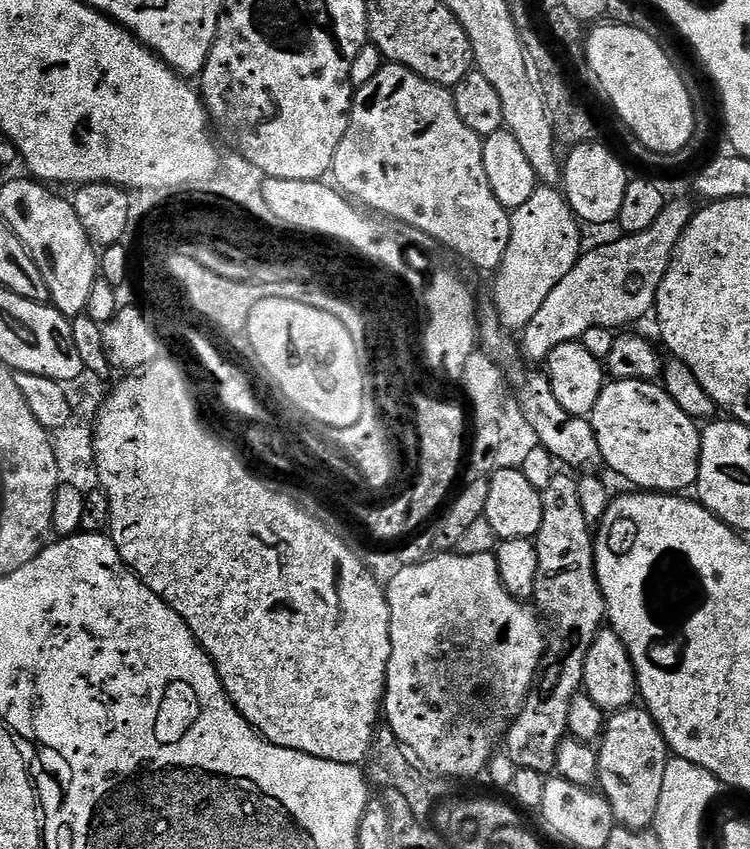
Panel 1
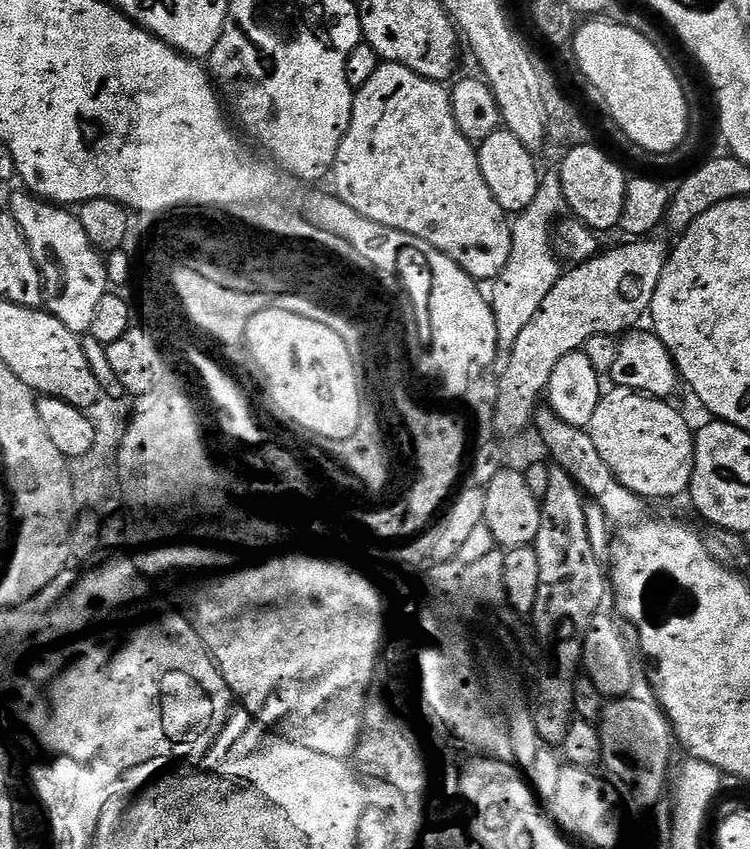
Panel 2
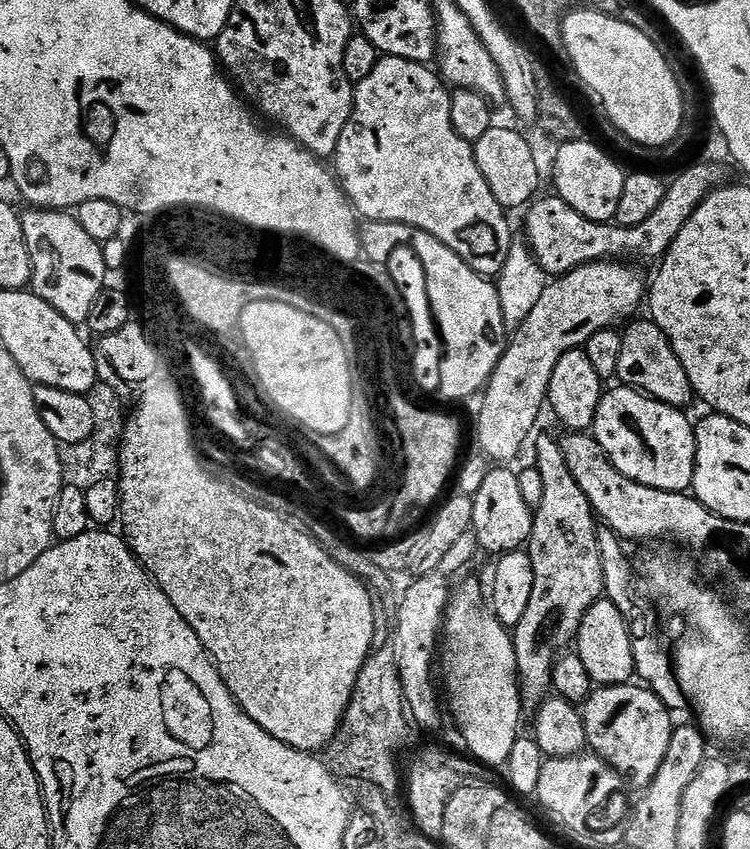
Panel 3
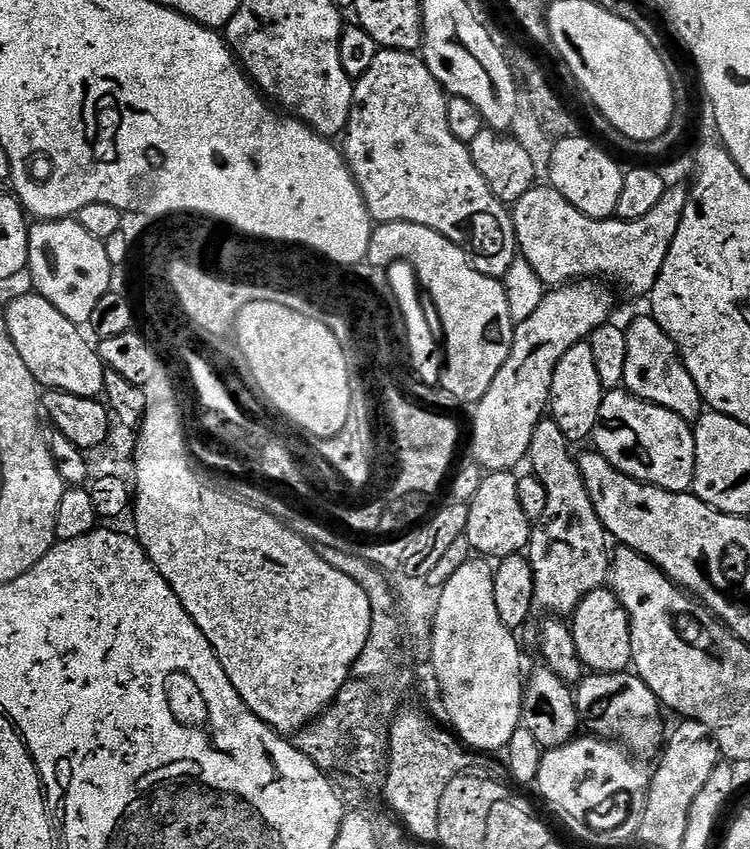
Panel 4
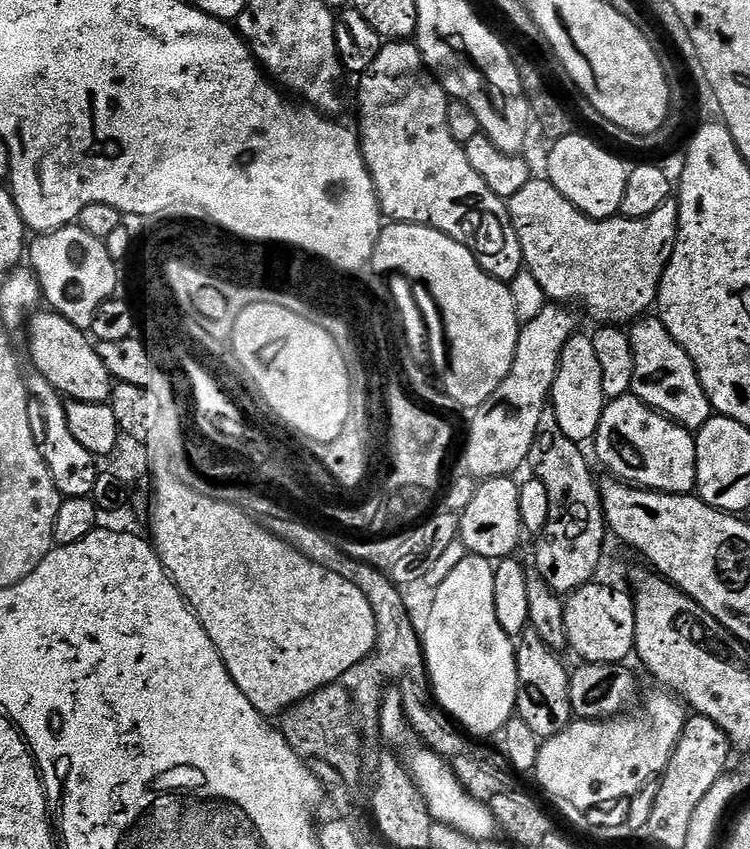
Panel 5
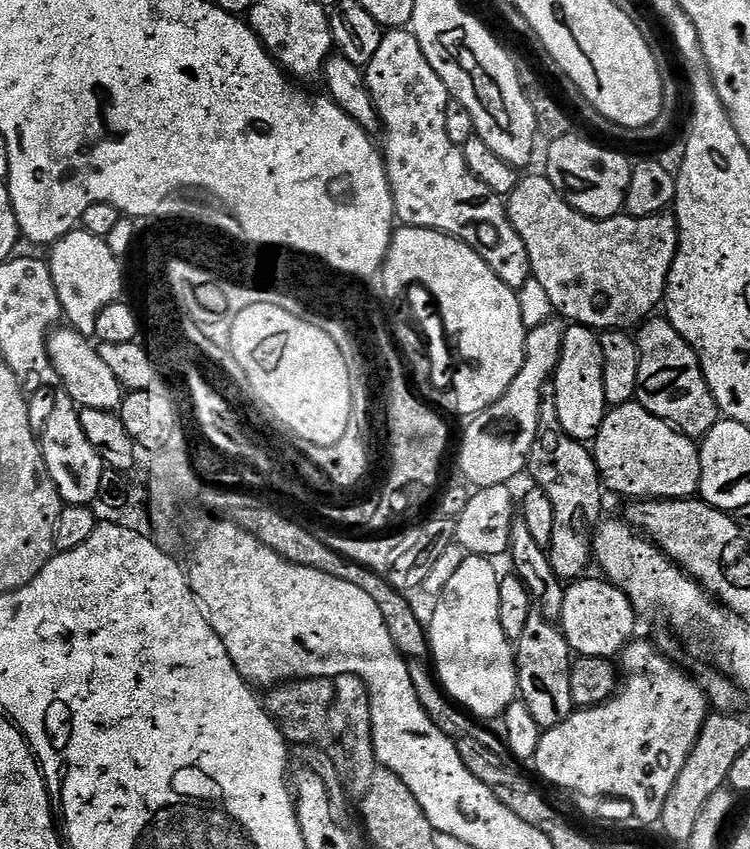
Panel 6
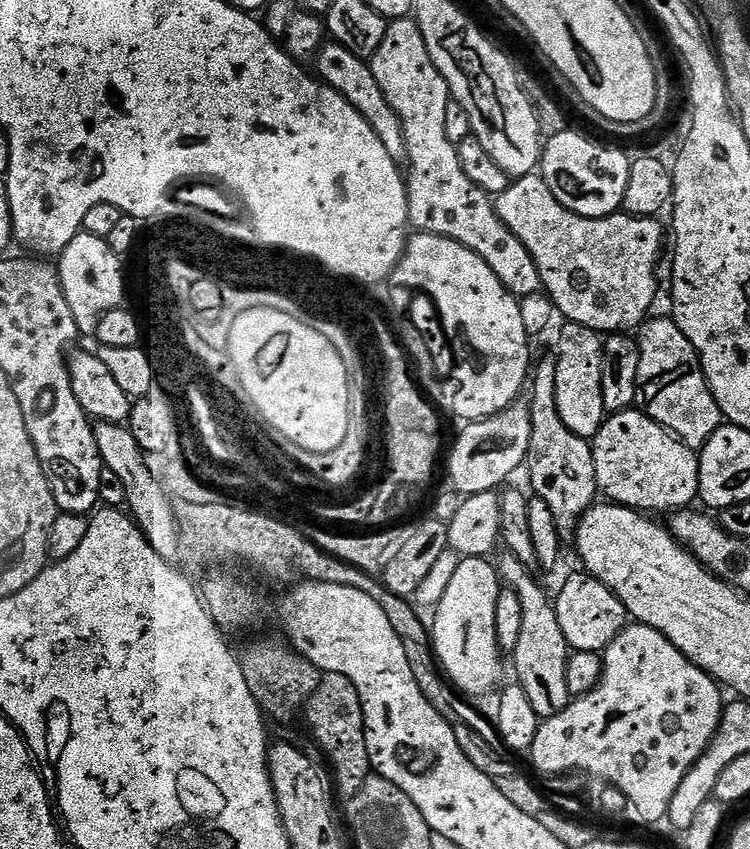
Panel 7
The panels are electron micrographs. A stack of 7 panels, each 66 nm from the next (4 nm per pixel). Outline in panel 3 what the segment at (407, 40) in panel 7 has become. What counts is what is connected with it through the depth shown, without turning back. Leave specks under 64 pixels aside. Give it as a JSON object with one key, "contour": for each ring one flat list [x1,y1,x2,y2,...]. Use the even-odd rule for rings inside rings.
{"contour":[[381,55,378,66,374,66,373,72,367,78,362,78,360,84,355,85,352,93,352,113,346,122,346,130,342,130,342,138,336,147,334,172,341,185,346,189,357,213,365,221,404,223,418,232,434,234,434,238,438,238,438,242,450,246,450,250,454,250,454,254,458,254,458,258,462,258,466,262,466,266,473,268,480,276,496,278,506,266,507,255,510,254,514,241,512,228,508,225,509,213,498,202,498,198,494,198,494,194,490,194,490,186,486,186,486,178,482,178,482,170,478,170,473,145,462,139,454,130,454,122,450,122,451,101,452,92,449,85,429,65,410,62,406,58,397,56]]}

